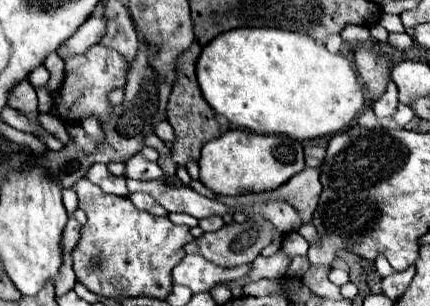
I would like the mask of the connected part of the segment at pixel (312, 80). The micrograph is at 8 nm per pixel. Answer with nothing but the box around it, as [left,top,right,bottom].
[197,27,365,139]

